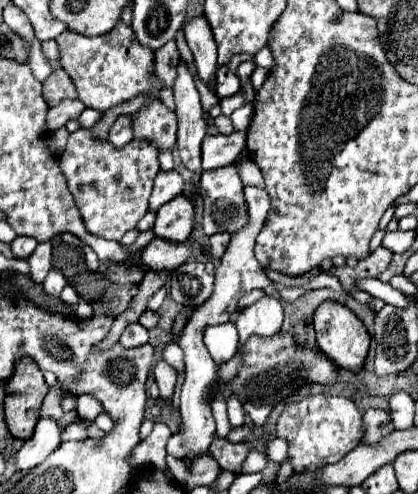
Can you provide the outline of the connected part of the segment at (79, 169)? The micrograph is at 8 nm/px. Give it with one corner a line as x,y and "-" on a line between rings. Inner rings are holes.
79,128
69,134
67,148
61,154
61,170
81,210
87,230
105,240
119,240
147,214
153,180
159,172
159,160
155,146
149,142
133,140
125,148
117,150
107,140
95,140
91,130

